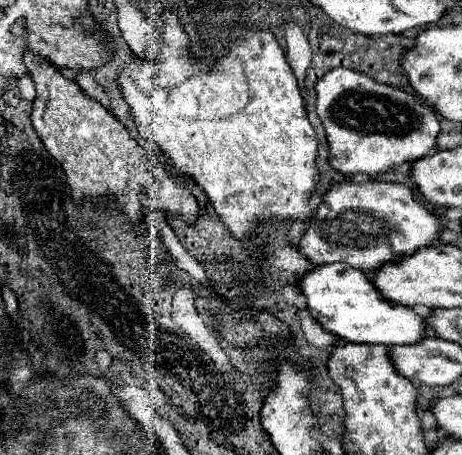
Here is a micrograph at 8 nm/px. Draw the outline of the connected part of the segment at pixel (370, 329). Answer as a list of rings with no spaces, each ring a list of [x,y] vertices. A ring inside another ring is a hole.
[[[347,263],[317,265],[301,279],[301,291],[319,325],[345,341],[395,347],[413,345],[425,337],[427,325],[413,309],[385,301],[367,273]]]

